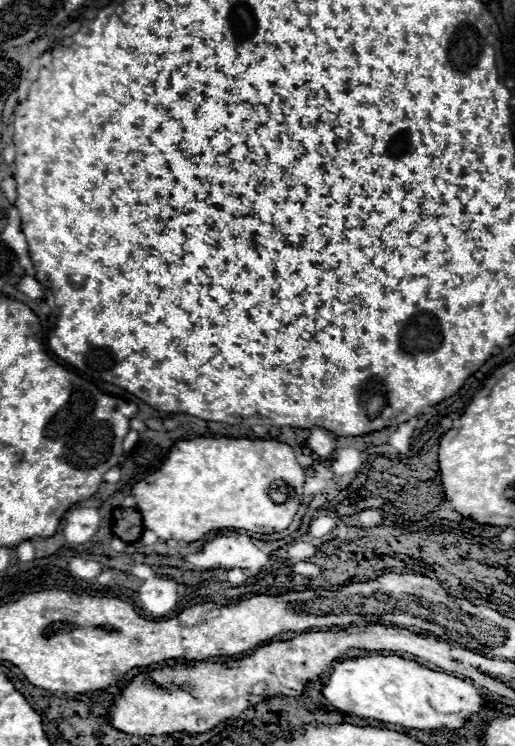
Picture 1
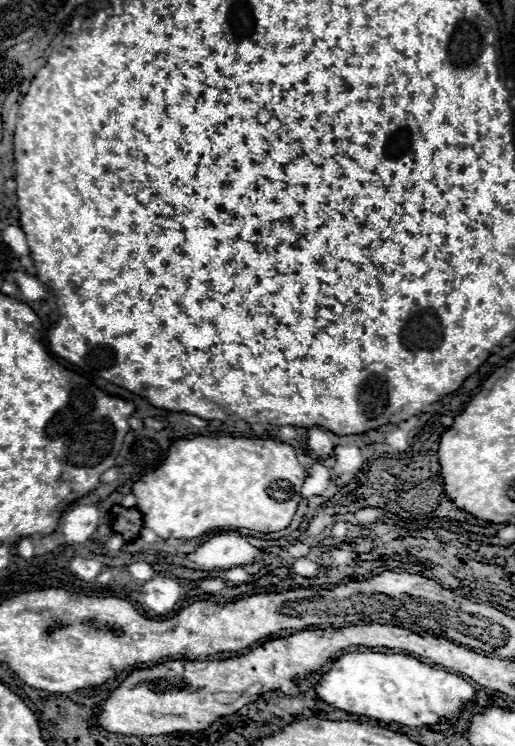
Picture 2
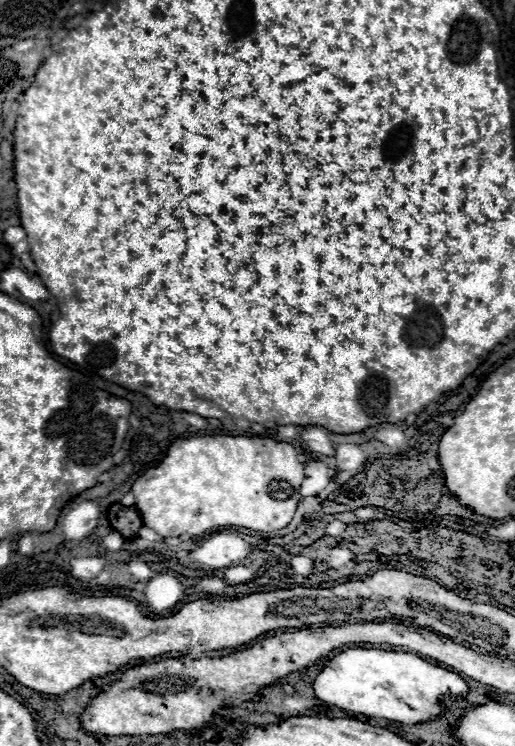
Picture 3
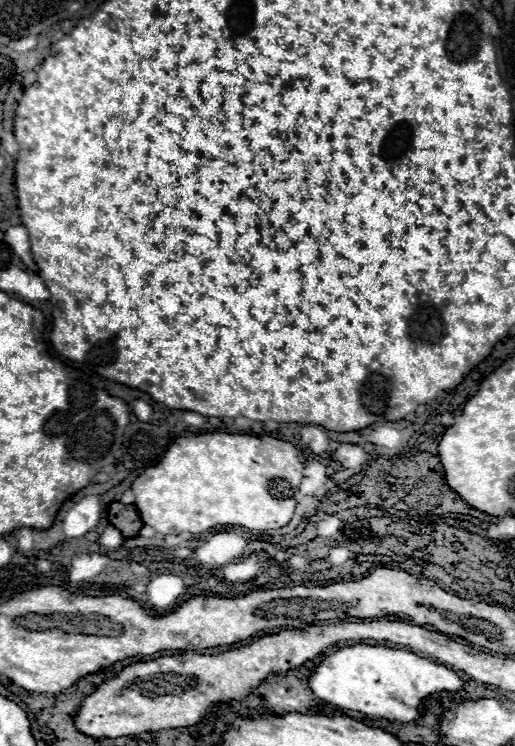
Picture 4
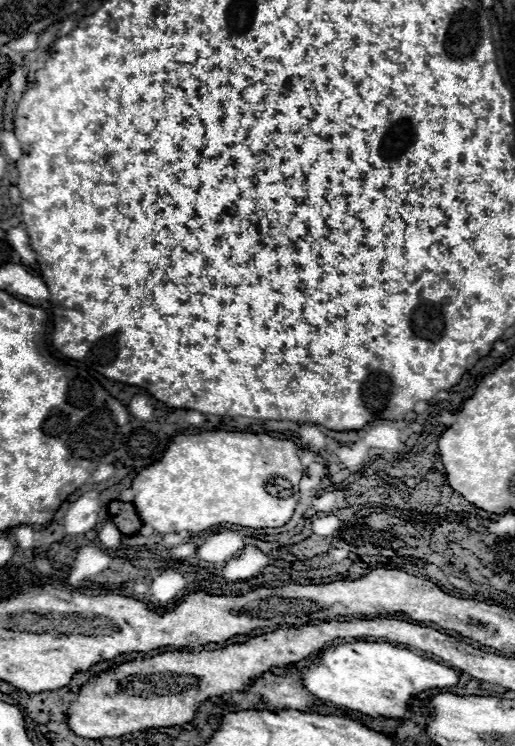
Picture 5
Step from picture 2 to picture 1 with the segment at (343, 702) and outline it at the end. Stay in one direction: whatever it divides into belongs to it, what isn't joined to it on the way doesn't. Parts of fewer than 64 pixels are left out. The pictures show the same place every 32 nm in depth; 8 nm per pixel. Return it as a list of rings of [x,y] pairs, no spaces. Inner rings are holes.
[[[370,654],[340,660],[322,686],[322,694],[342,712],[418,730],[460,730],[482,710],[480,692],[472,684],[400,656]]]

